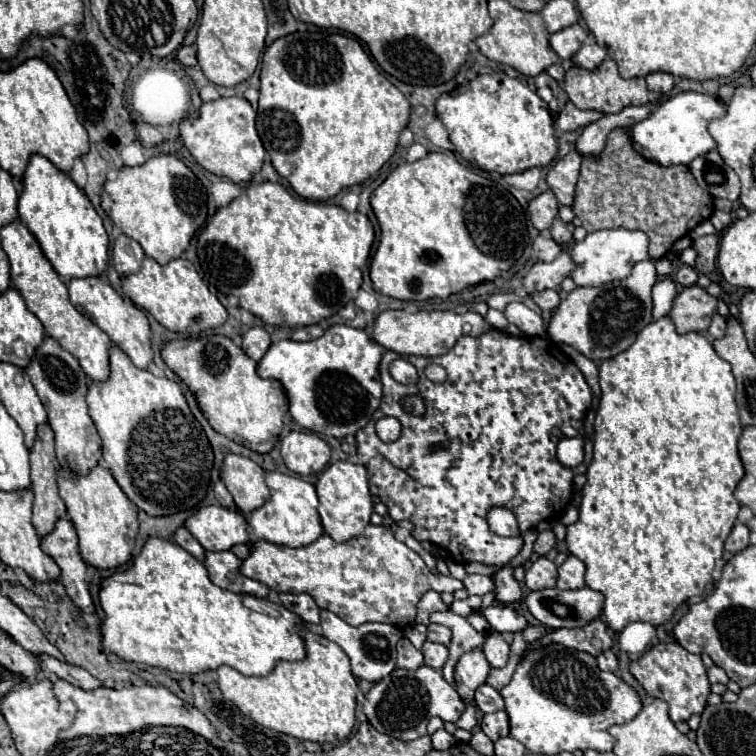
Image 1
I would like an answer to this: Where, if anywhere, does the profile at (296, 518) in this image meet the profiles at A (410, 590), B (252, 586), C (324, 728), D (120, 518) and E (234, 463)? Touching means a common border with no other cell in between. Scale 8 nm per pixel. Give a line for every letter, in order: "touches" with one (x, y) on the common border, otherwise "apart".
A: touches (289, 546)
B: apart
C: apart
D: apart
E: touches (267, 499)

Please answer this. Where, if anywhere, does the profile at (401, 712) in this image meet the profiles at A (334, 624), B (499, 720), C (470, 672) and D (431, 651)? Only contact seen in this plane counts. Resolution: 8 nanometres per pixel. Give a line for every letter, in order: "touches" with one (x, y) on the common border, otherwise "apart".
A: touches (383, 677)
B: apart
C: touches (459, 695)
D: touches (431, 667)

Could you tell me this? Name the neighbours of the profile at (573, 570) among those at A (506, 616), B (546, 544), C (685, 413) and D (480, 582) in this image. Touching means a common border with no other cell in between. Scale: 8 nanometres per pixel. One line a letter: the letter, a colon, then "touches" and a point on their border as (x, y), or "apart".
A: apart
B: apart
C: touches (583, 562)
D: apart

